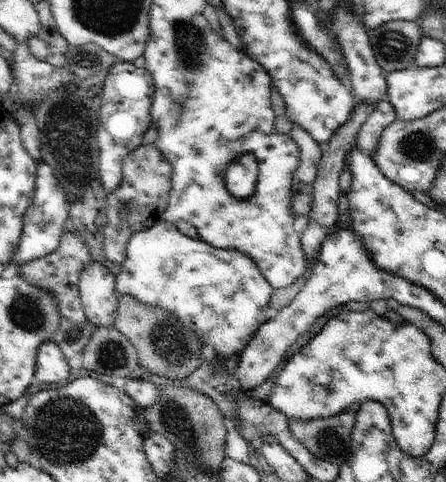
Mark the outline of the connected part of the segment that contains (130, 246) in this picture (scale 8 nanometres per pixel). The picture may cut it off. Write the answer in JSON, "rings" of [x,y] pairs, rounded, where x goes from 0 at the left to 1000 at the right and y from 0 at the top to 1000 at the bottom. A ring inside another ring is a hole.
{"rings":[[[370,452],[294,490],[285,504],[280,541],[271,548],[271,564],[260,571],[260,583],[258,608],[265,616],[294,612],[321,633],[357,633],[370,645],[388,649],[462,718],[457,734],[471,743],[489,739],[487,749],[496,749],[496,757],[504,753],[516,770],[531,757],[536,737],[570,699],[583,678],[581,670],[594,666],[592,647],[603,637],[614,606],[614,595],[590,575],[563,533],[536,525],[531,517],[473,512],[451,494],[428,496]]]}

